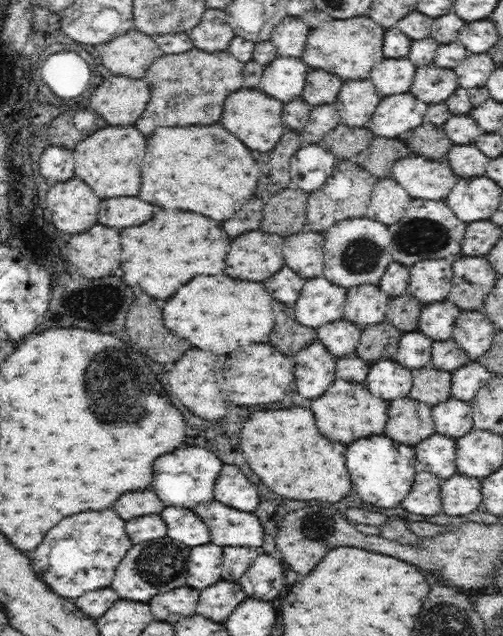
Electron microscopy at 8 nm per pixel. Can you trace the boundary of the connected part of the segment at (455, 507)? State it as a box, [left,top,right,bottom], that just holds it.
[440,472,482,516]

